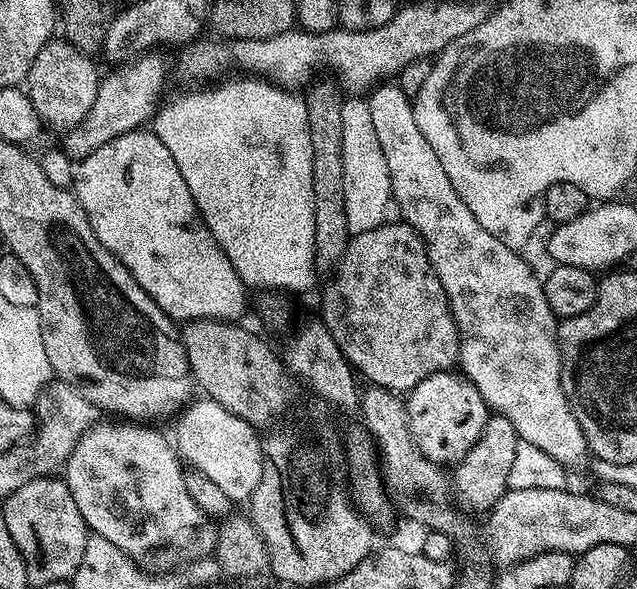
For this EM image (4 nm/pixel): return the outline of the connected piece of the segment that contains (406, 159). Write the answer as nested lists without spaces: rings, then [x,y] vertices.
[[[381,82],[375,85],[367,93],[366,101],[370,112],[370,119],[374,124],[374,131],[378,136],[379,145],[386,160],[386,166],[389,167],[390,186],[392,187],[391,199],[394,201],[394,208],[400,211],[399,219],[403,223],[410,225],[424,240],[424,244],[428,248],[428,257],[432,263],[432,269],[438,278],[438,282],[442,282],[442,290],[448,299],[448,305],[452,311],[456,328],[460,331],[460,359],[458,364],[462,369],[463,375],[467,376],[470,383],[478,390],[478,394],[482,394],[482,398],[487,402],[489,409],[495,415],[510,418],[510,423],[514,425],[514,430],[520,435],[521,441],[530,443],[530,445],[536,446],[540,450],[544,450],[546,454],[556,459],[564,469],[573,470],[579,464],[586,463],[587,460],[590,460],[588,443],[582,434],[582,426],[578,426],[578,418],[574,418],[570,402],[562,390],[560,351],[556,345],[558,317],[550,310],[550,302],[546,302],[546,294],[544,293],[541,277],[539,275],[536,277],[532,273],[531,266],[520,257],[521,253],[517,249],[506,246],[506,242],[498,242],[498,238],[494,238],[494,234],[490,234],[490,230],[486,230],[478,222],[478,218],[474,218],[474,214],[470,214],[466,202],[462,202],[462,198],[458,198],[458,190],[454,190],[450,178],[446,178],[446,170],[442,170],[442,162],[438,162],[438,154],[434,154],[434,146],[430,146],[430,142],[426,142],[426,138],[422,138],[422,130],[418,130],[418,122],[414,118],[412,100],[401,90],[399,83]]]

